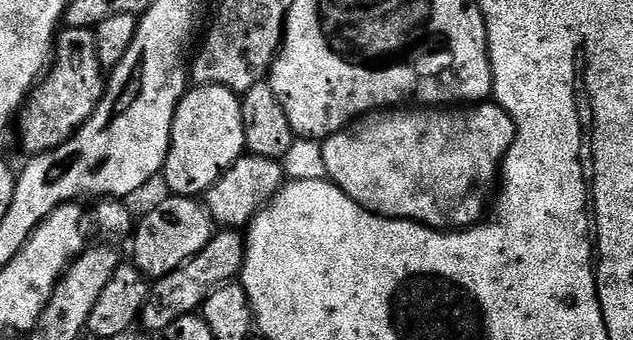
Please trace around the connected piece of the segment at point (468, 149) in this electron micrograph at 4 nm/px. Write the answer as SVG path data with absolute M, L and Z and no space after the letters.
M482 102L472 106L453 106L448 110L442 110L437 106L398 106L392 110L378 110L360 117L341 132L328 136L321 148L328 179L339 185L356 204L363 206L368 212L373 212L376 216L388 216L390 220L414 220L417 224L425 224L429 228L438 230L464 230L482 223L483 217L486 215L485 203L488 200L490 203L491 193L499 180L501 163L505 161L507 150L511 150L516 138L517 125L515 121L496 102Z

